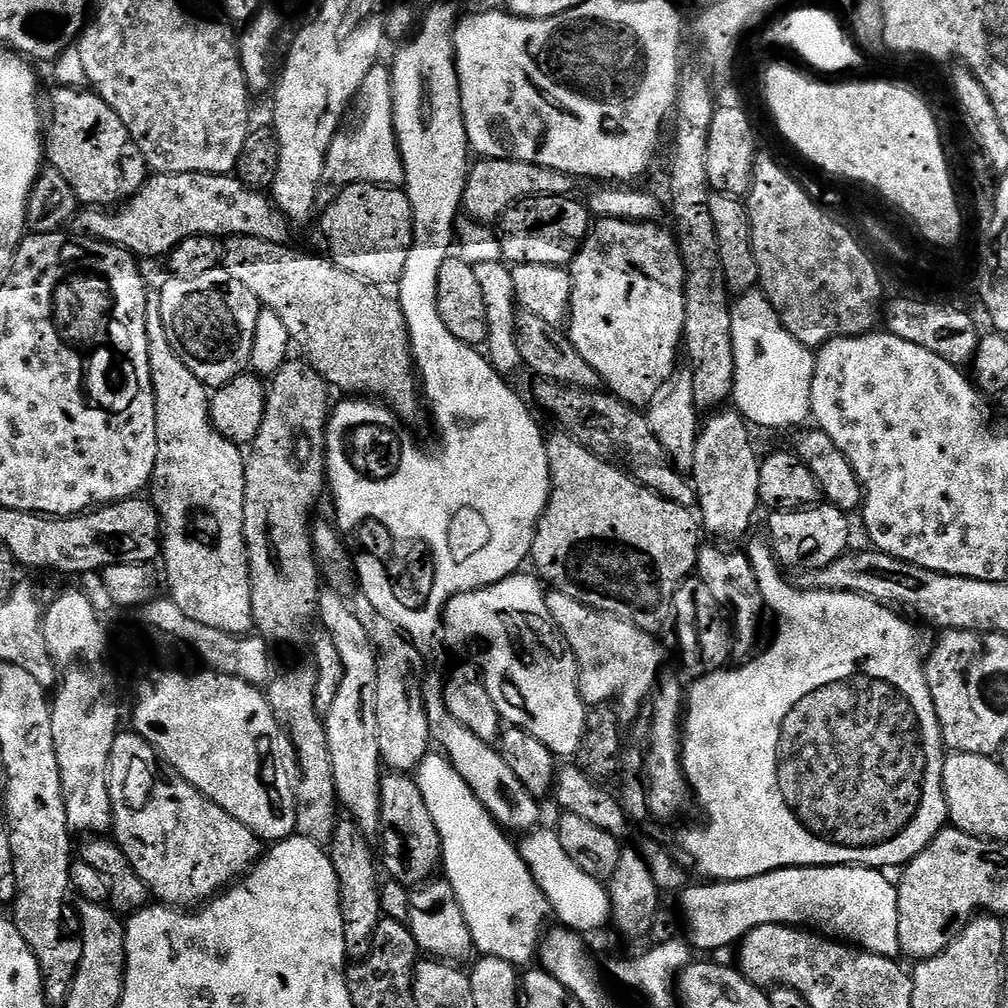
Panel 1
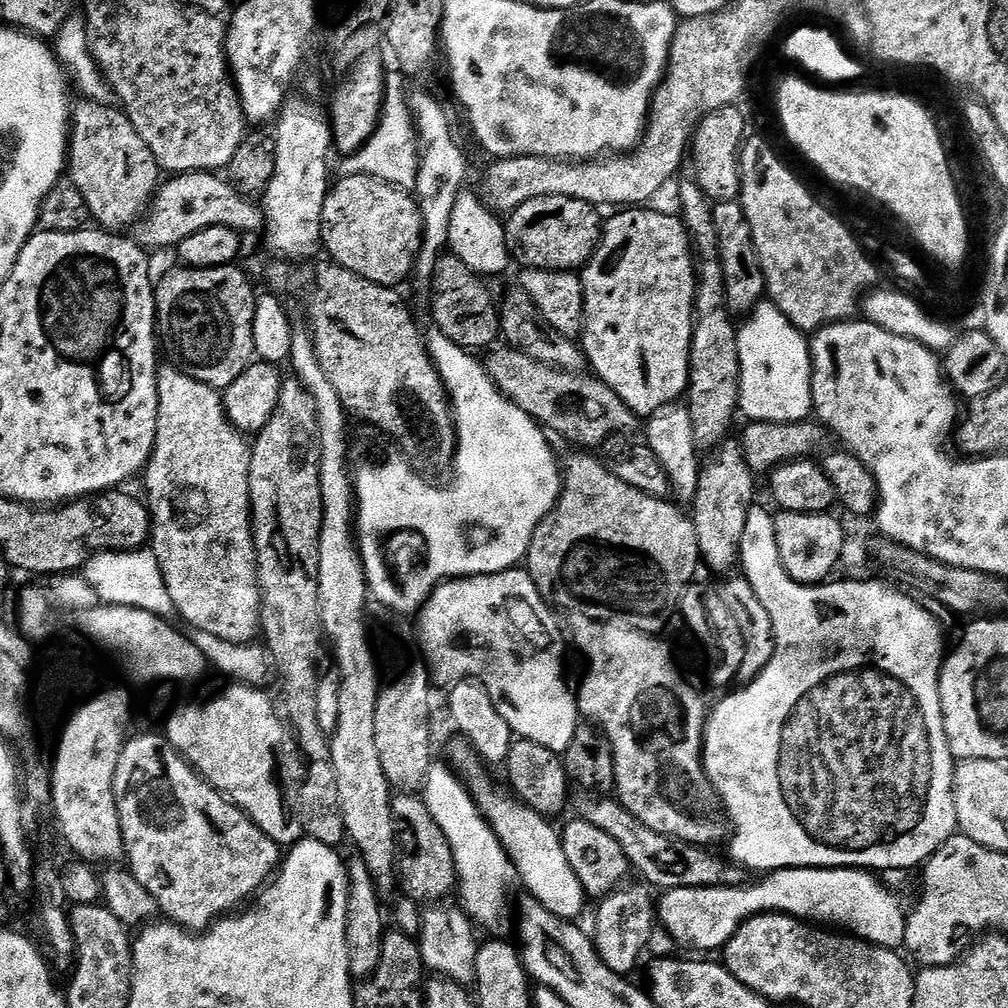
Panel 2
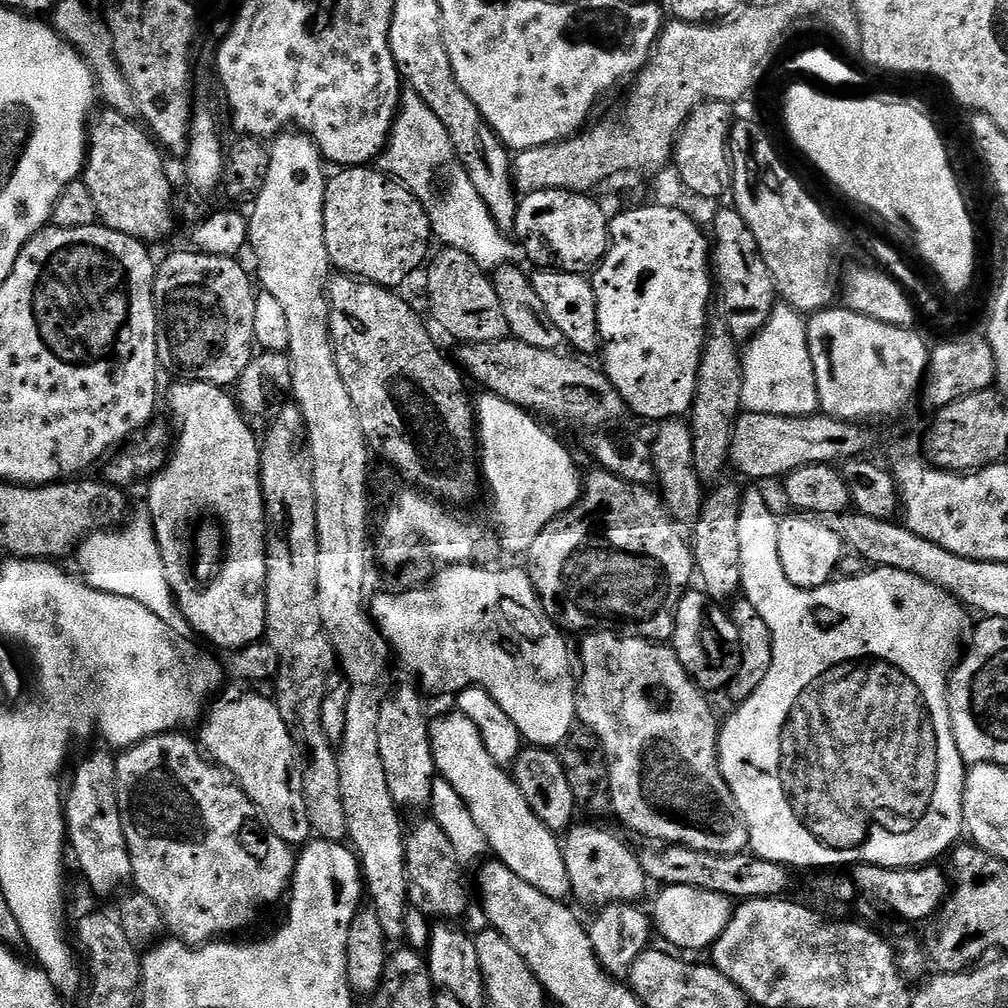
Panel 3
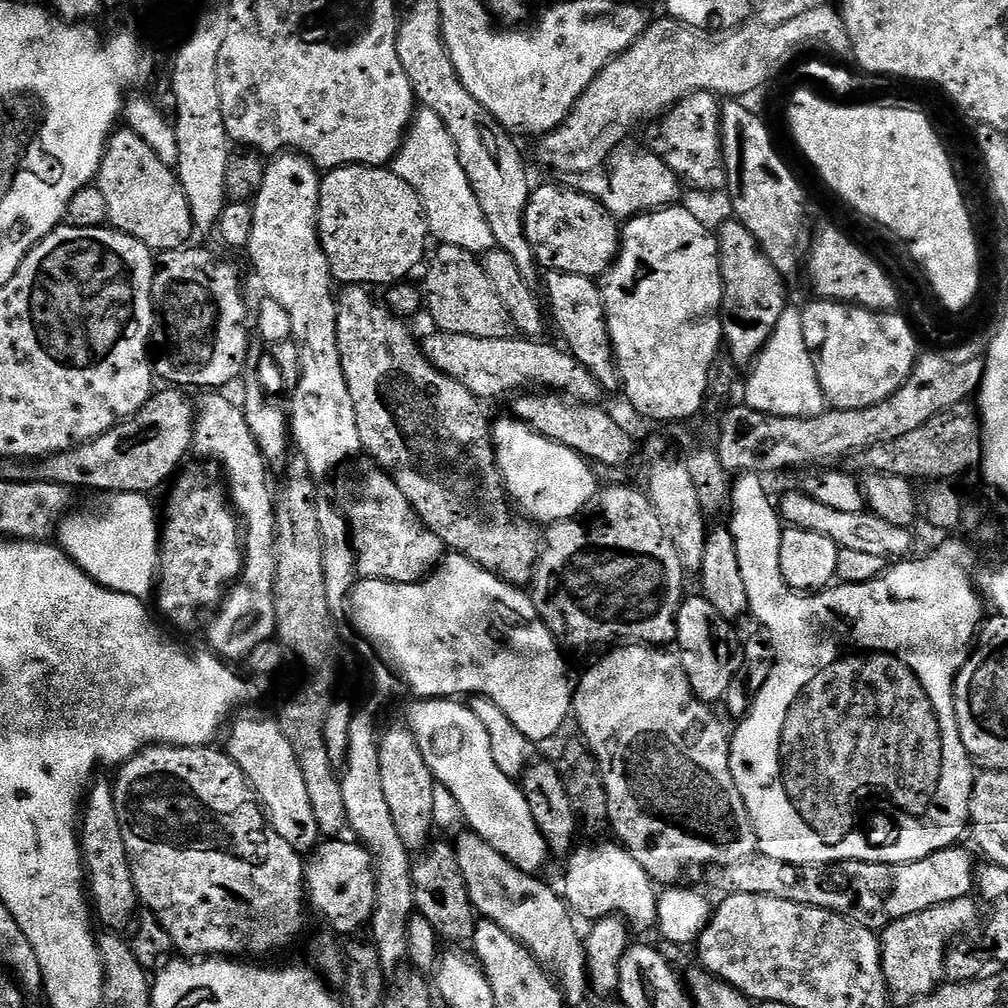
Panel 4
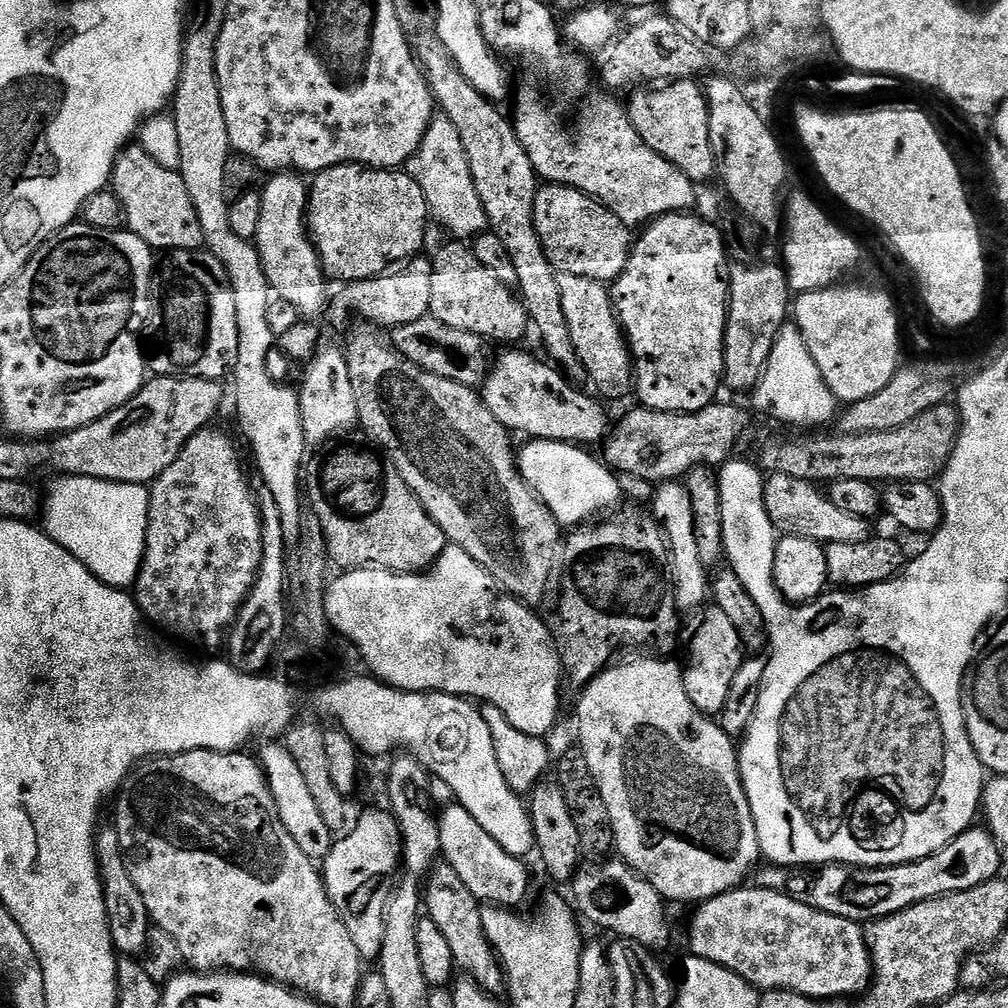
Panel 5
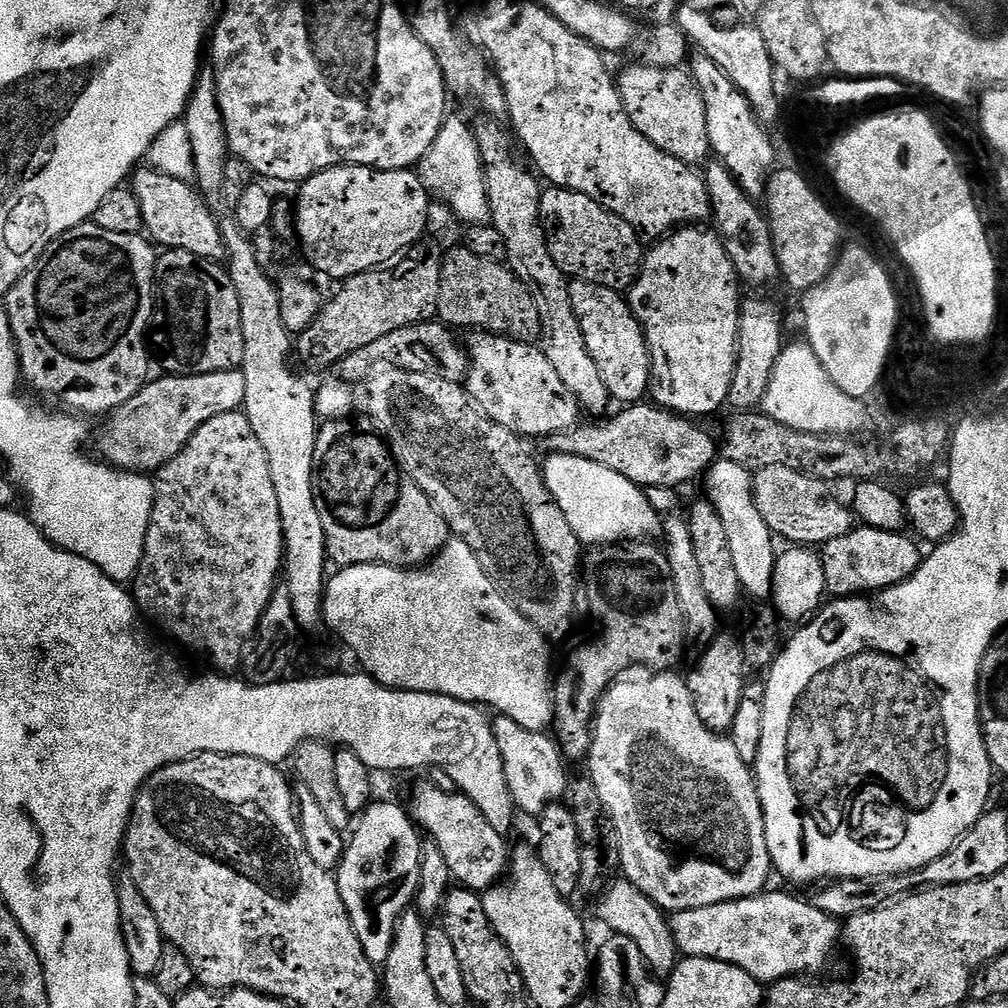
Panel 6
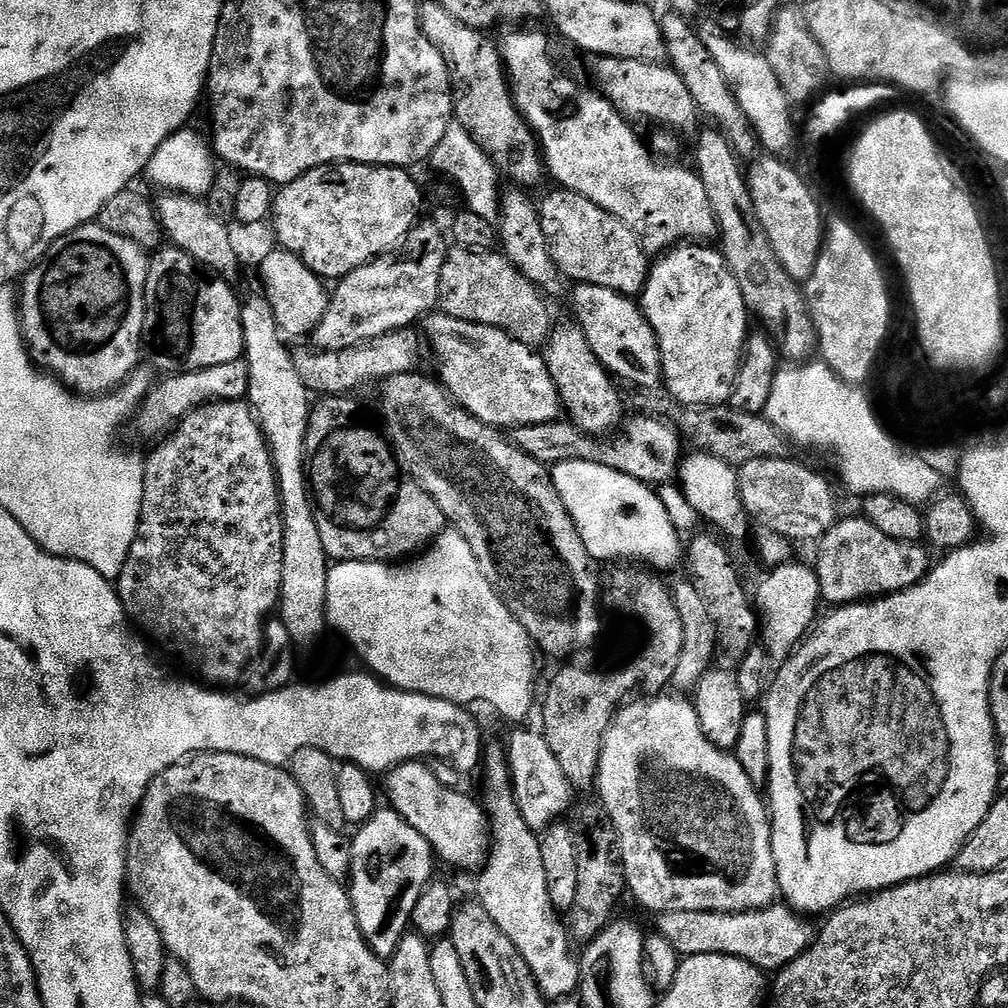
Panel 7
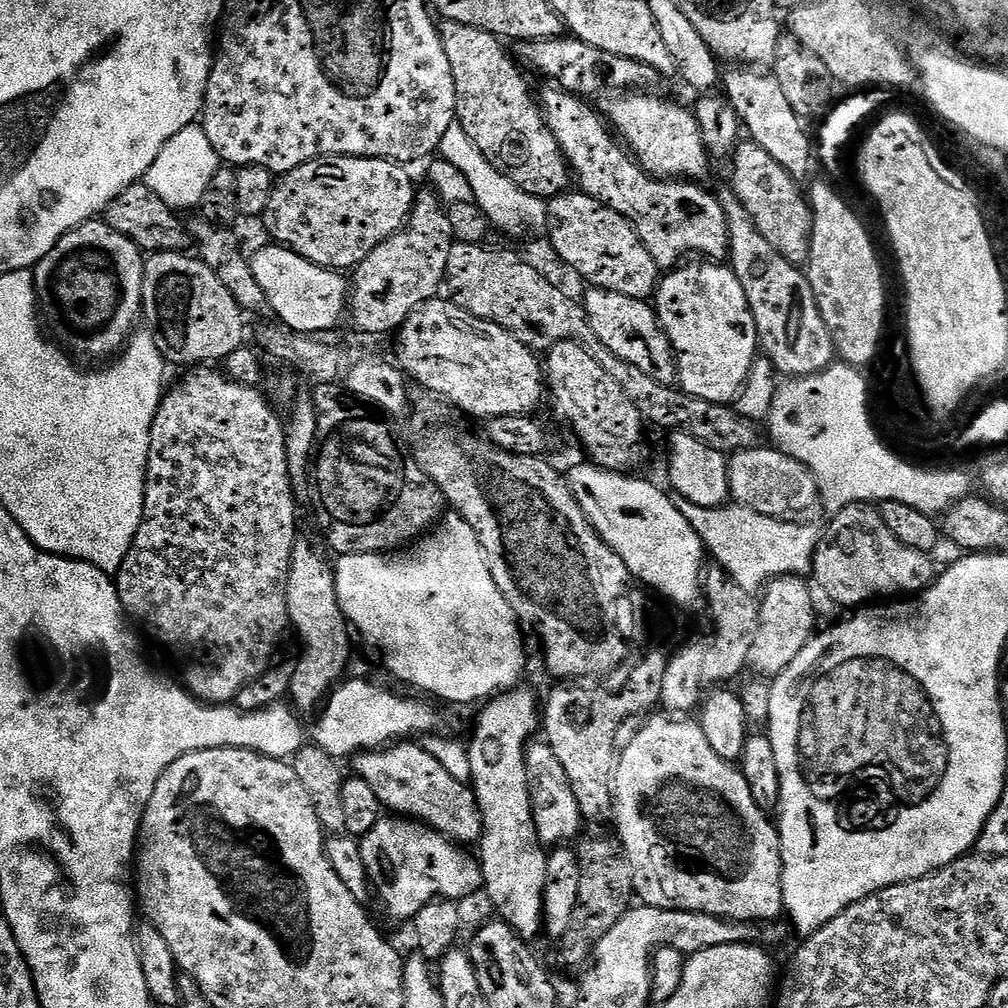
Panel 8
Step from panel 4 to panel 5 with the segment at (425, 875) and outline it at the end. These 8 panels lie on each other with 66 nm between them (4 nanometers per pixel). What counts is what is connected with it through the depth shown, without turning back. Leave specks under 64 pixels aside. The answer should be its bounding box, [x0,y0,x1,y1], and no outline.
[422,866,506,993]

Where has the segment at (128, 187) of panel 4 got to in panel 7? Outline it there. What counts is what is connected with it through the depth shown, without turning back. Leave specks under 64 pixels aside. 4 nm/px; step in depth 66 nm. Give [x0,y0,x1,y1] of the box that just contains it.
[155,194,242,285]

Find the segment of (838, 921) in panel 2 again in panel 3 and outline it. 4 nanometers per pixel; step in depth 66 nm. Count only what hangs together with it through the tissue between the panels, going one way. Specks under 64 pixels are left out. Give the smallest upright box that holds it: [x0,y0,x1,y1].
[650,886,734,952]

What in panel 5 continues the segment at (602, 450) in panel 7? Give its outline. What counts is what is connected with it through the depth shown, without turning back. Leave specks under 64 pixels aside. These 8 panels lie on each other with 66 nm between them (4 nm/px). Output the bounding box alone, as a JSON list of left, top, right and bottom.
[603,402,752,486]

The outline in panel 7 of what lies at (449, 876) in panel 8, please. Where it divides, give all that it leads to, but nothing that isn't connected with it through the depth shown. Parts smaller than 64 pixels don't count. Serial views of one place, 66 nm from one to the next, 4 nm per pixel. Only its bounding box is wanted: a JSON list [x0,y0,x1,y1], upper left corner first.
[350,810,434,942]

